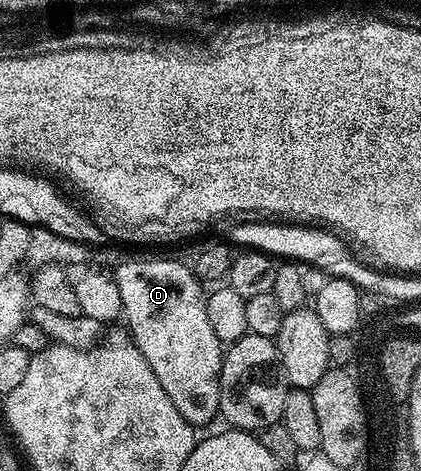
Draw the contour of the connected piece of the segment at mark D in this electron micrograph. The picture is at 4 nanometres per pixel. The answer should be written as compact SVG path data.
M155 257L152 261L127 261L113 269L113 276L120 288L121 317L127 320L129 336L141 355L145 355L145 363L153 367L157 383L165 387L165 395L173 399L173 407L196 427L218 418L219 372L225 349L213 335L205 289L192 266Z

